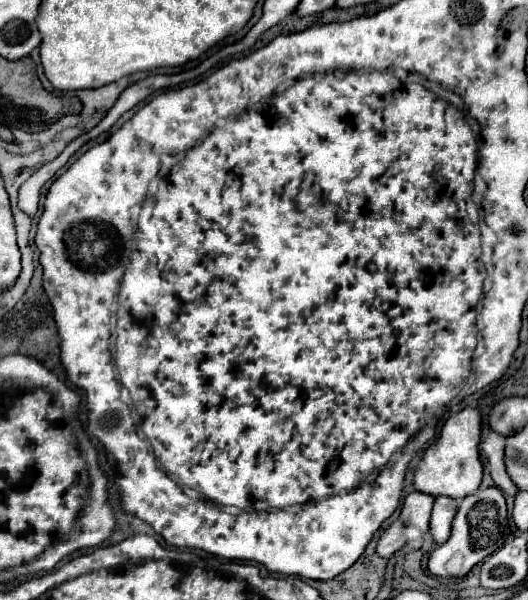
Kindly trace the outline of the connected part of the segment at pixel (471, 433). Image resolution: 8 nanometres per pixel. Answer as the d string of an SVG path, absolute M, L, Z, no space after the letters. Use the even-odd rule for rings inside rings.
M464 408L450 416L440 432L440 438L430 450L422 454L414 470L414 490L448 498L466 498L474 494L482 480L482 462L478 454L480 434L480 412L476 408Z

